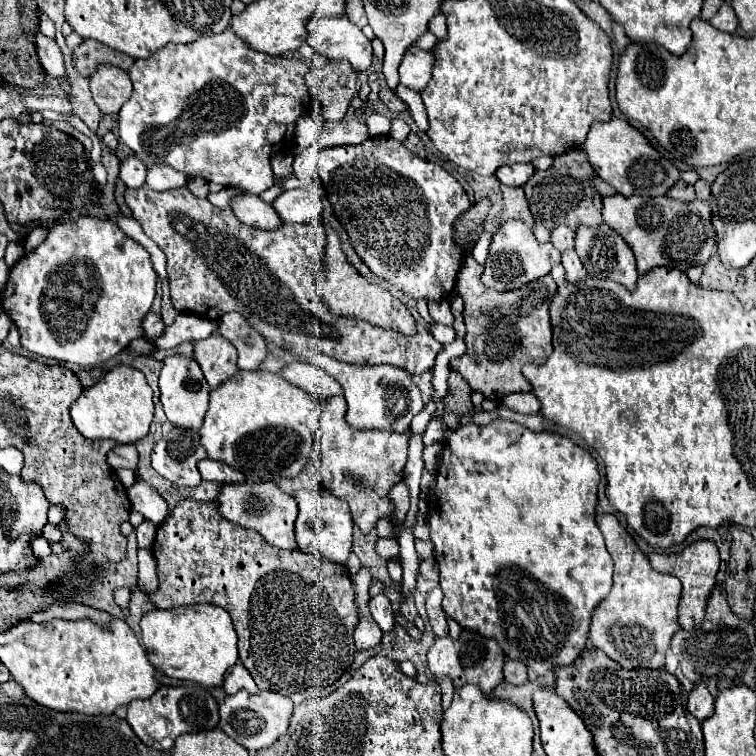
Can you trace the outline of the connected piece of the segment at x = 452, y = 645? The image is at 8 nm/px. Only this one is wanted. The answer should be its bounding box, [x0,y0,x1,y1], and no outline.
[427,628,505,694]

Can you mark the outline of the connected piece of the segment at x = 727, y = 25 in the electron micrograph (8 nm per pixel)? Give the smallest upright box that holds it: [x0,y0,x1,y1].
[709,2,737,32]

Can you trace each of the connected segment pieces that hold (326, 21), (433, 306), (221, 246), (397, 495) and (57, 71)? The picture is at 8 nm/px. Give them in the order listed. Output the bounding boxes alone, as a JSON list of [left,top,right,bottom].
[[307,12,371,72],[429,298,453,326],[125,184,443,374],[391,482,409,524],[35,32,69,92]]

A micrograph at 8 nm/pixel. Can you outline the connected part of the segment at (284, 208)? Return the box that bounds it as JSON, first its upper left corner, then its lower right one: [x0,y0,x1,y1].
[273,188,323,222]

